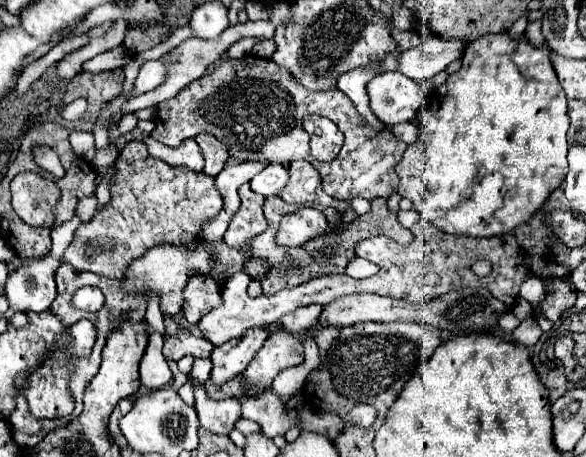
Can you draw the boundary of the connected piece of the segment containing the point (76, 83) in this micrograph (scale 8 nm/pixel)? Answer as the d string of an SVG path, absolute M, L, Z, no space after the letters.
M120 67L112 69L112 71L104 71L104 73L82 71L68 83L64 103L68 105L74 99L84 97L88 101L88 107L86 107L82 119L94 121L94 119L98 119L100 105L104 105L106 101L120 95L122 83L124 83L124 71Z

